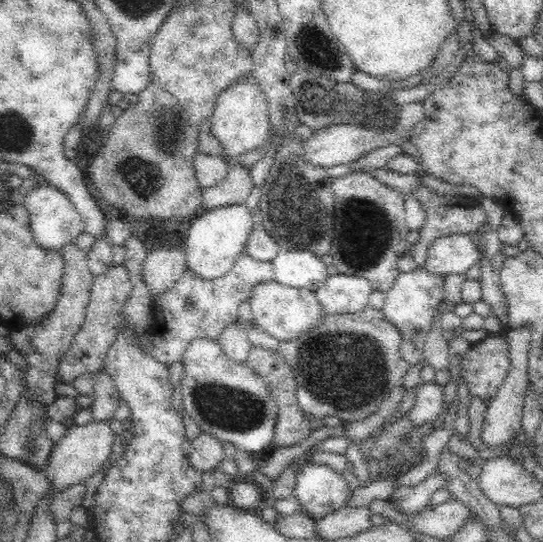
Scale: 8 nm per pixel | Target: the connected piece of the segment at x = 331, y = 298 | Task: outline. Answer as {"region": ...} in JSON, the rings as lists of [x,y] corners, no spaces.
{"region":[[[330,275],[315,291],[325,317],[359,314],[366,309],[372,287],[363,276]]]}

